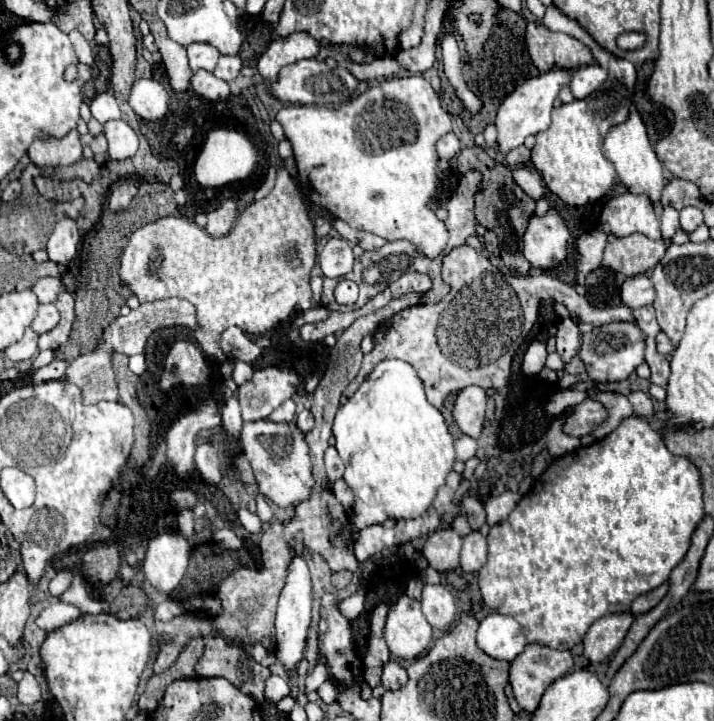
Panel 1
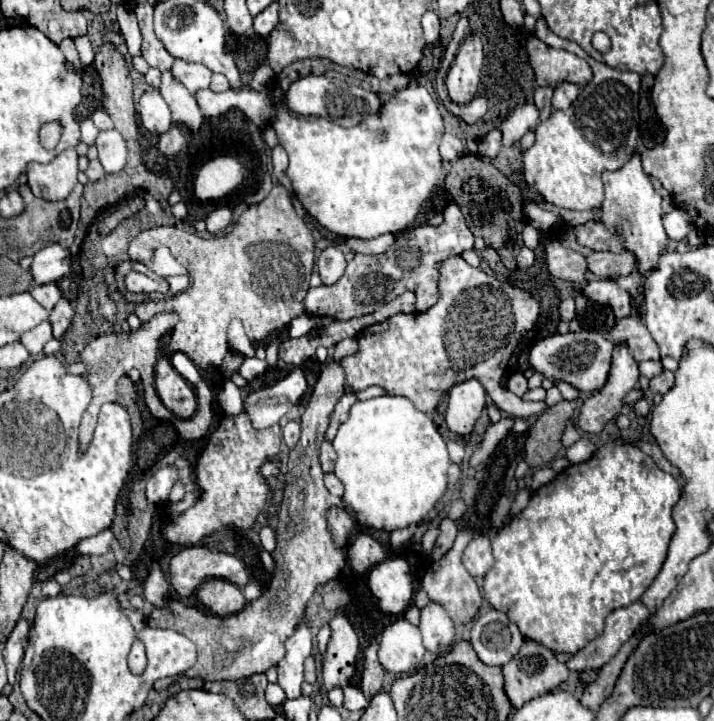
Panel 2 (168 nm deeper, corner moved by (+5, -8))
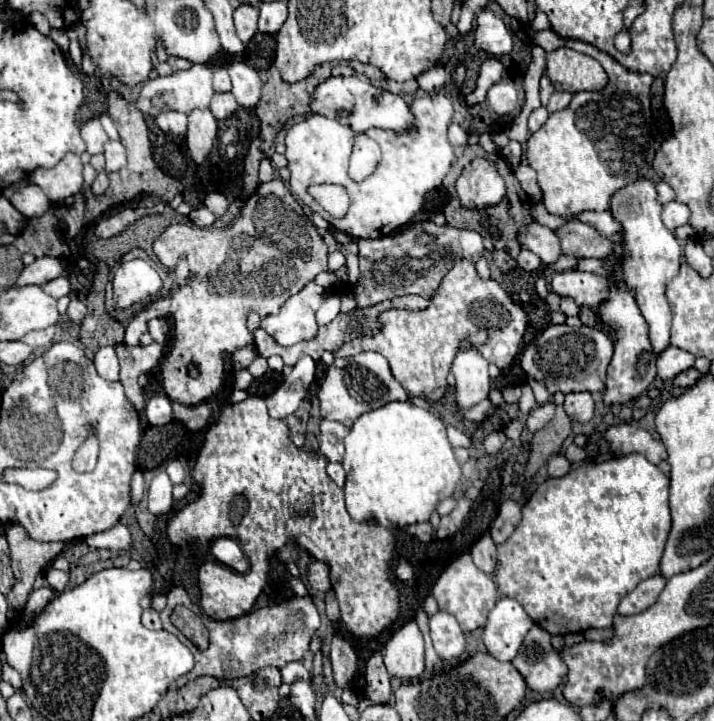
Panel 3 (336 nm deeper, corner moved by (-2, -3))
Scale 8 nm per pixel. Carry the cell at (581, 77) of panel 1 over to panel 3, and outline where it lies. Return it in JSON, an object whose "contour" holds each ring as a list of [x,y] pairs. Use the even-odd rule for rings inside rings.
{"contour":[[[555,92],[555,94],[551,96],[549,104],[547,104],[547,110],[549,110],[549,112],[557,112],[557,110],[563,110],[563,108],[567,108],[567,106],[569,106],[571,98],[573,98],[573,96],[571,96],[569,92]]]}

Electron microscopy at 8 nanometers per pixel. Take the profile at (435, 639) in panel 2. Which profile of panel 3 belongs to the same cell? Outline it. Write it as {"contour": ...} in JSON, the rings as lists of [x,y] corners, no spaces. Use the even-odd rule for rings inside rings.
{"contour":[[[437,612],[435,616],[429,618],[429,628],[435,652],[441,660],[451,662],[463,654],[465,638],[459,624],[455,622],[455,616],[447,612]]]}

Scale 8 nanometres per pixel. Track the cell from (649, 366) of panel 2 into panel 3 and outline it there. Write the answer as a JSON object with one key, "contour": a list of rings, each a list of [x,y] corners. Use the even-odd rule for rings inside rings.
{"contour":[[[669,346],[657,356],[657,376],[661,380],[673,380],[677,374],[689,370],[695,362],[695,356],[677,346]]]}

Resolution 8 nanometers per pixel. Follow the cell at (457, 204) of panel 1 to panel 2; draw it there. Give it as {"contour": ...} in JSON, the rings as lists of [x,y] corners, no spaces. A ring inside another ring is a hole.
{"contour":[[[450,203],[446,209],[444,209],[444,221],[438,225],[438,227],[430,227],[430,225],[422,225],[422,227],[414,227],[410,229],[404,239],[398,239],[396,245],[392,245],[386,253],[382,255],[356,255],[348,267],[346,267],[346,273],[344,277],[326,287],[318,287],[318,289],[310,289],[308,295],[304,297],[304,307],[306,307],[306,313],[308,315],[314,315],[314,317],[334,317],[334,319],[352,319],[352,317],[360,317],[360,315],[366,315],[366,313],[372,313],[376,311],[376,307],[384,305],[384,303],[390,303],[394,297],[398,297],[400,293],[404,291],[412,291],[416,293],[418,297],[418,311],[426,311],[430,309],[436,301],[438,301],[438,263],[446,257],[452,257],[452,255],[460,255],[462,251],[466,249],[472,249],[474,247],[474,235],[472,231],[466,227],[466,219],[458,207],[458,203]]]}

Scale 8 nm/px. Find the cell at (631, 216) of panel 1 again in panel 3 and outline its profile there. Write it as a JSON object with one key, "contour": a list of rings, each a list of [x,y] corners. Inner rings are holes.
{"contour":[[[569,220],[555,230],[559,234],[563,254],[567,256],[585,256],[585,258],[603,258],[613,252],[613,244],[603,238],[595,228],[579,222]]]}

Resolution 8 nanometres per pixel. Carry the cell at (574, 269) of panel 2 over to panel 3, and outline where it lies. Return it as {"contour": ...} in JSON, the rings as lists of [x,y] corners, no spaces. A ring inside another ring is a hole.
{"contour":[[[531,222],[531,224],[523,226],[517,232],[517,240],[519,240],[521,248],[531,250],[545,264],[551,264],[551,262],[555,262],[561,256],[561,246],[559,246],[557,234],[551,228],[541,226],[537,222]]]}

